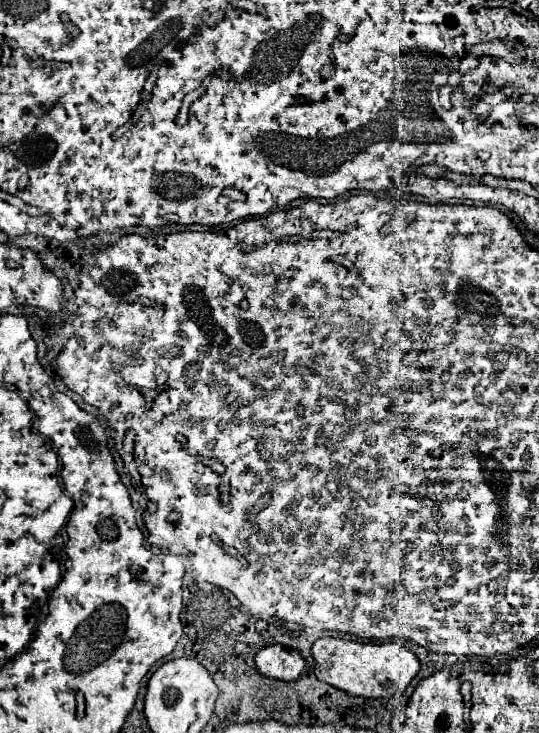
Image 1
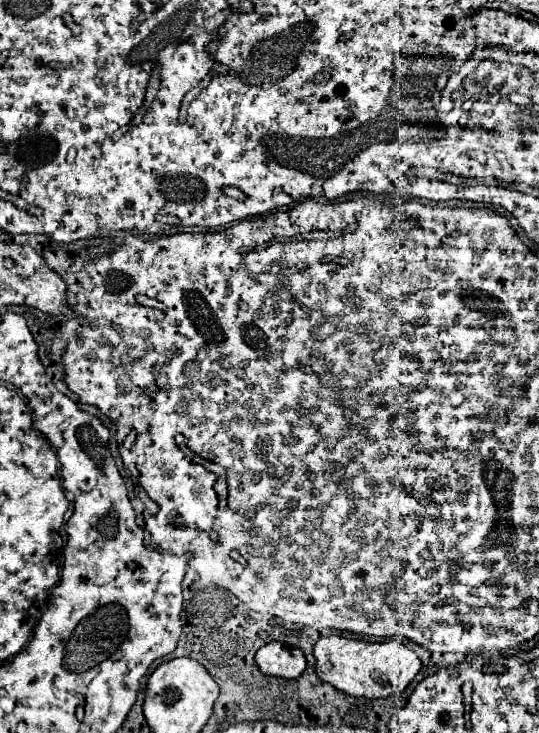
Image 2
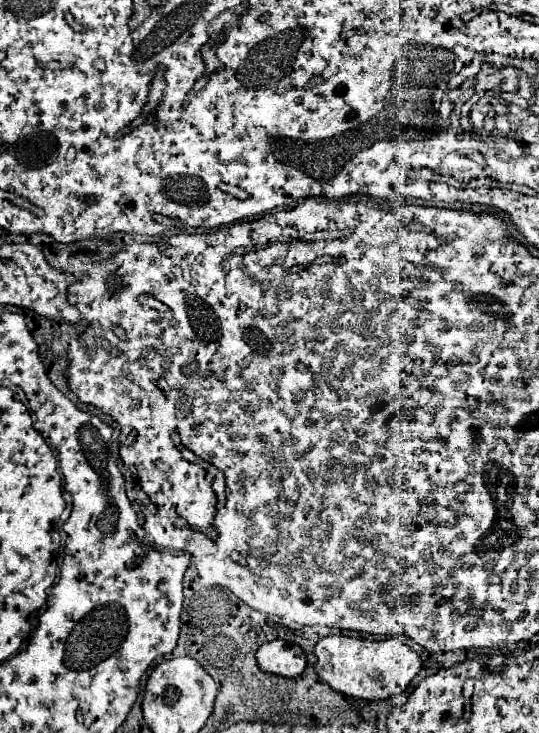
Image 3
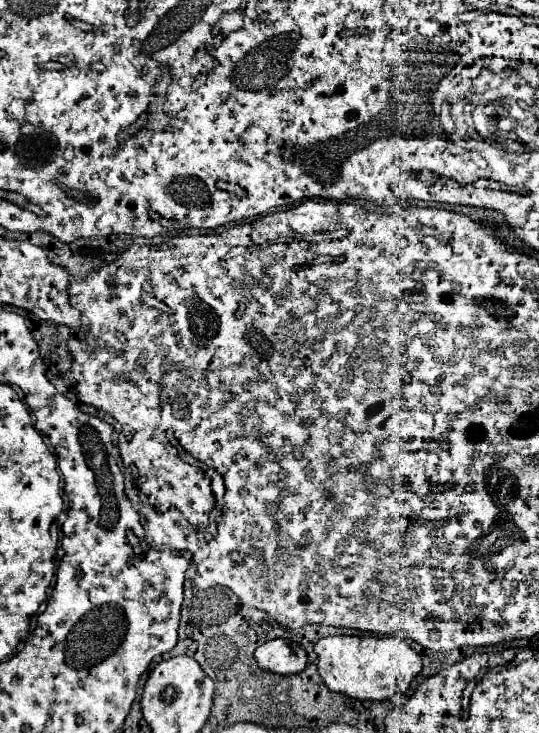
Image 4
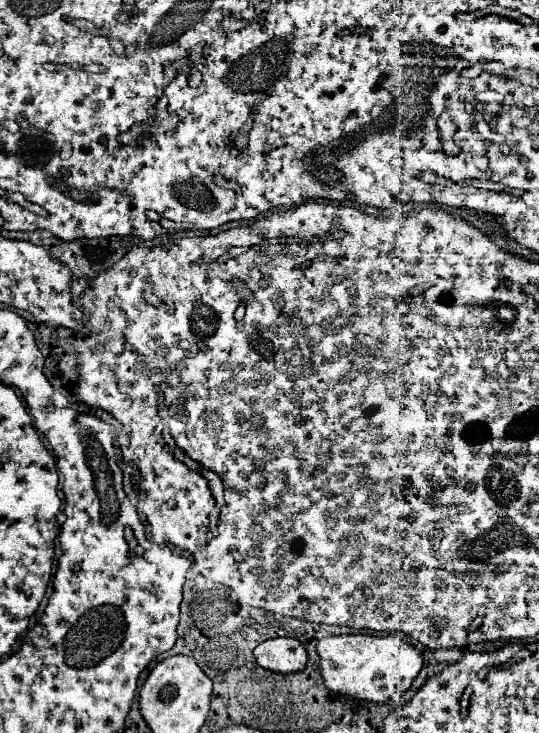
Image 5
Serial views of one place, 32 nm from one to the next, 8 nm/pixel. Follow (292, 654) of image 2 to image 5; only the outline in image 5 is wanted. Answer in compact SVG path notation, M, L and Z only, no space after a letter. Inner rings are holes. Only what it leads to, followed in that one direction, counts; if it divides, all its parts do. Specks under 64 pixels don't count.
M296 638L264 640L256 646L254 656L262 668L282 674L304 670L308 664L308 652Z

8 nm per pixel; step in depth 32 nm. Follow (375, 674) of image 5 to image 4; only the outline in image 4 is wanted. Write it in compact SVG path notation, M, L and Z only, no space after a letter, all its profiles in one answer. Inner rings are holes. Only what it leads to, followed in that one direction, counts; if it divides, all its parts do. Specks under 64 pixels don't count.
M328 636L316 642L316 654L318 654L318 672L326 686L332 692L346 694L350 698L358 700L386 700L394 694L404 694L410 686L410 682L420 674L422 670L422 658L420 654L410 648L406 642L402 642L396 636Z

